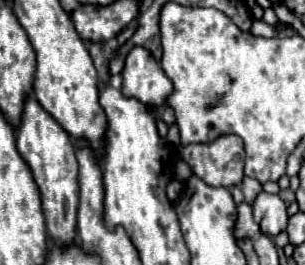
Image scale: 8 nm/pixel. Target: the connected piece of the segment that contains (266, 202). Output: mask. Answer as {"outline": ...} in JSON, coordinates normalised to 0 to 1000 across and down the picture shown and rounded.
{"outline":[[[856,721],[830,758],[830,819],[869,887],[908,887],[941,857],[941,781],[915,736]]]}

